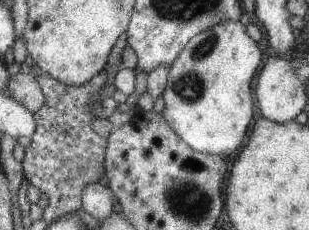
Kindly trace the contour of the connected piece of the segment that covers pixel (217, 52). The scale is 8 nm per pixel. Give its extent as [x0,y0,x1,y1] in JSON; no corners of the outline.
[163,20,263,159]

